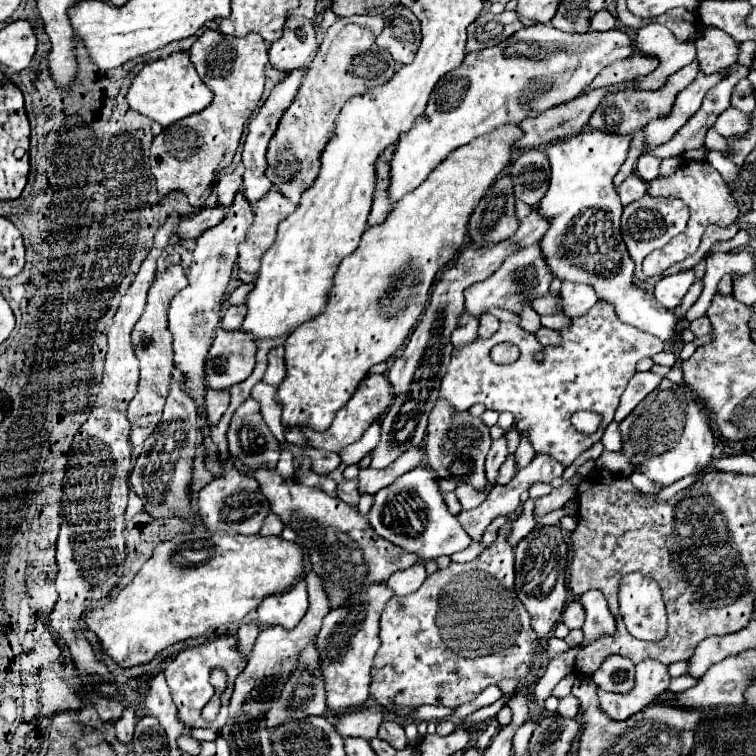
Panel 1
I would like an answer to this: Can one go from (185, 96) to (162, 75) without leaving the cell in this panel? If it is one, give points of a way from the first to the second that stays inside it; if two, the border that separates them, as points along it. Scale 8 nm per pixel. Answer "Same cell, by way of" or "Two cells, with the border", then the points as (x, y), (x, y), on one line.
Same cell, by way of (179, 90)

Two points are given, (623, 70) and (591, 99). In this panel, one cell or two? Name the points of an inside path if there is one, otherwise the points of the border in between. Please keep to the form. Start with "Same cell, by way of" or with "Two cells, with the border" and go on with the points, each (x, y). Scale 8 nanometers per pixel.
Two cells, with the border (588, 90), (597, 87), (604, 87), (610, 84), (622, 83), (626, 80), (640, 78)

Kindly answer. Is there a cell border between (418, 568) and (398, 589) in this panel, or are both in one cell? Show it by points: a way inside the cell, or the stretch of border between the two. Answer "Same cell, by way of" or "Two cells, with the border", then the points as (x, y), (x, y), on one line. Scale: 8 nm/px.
Same cell, by way of (410, 578)

